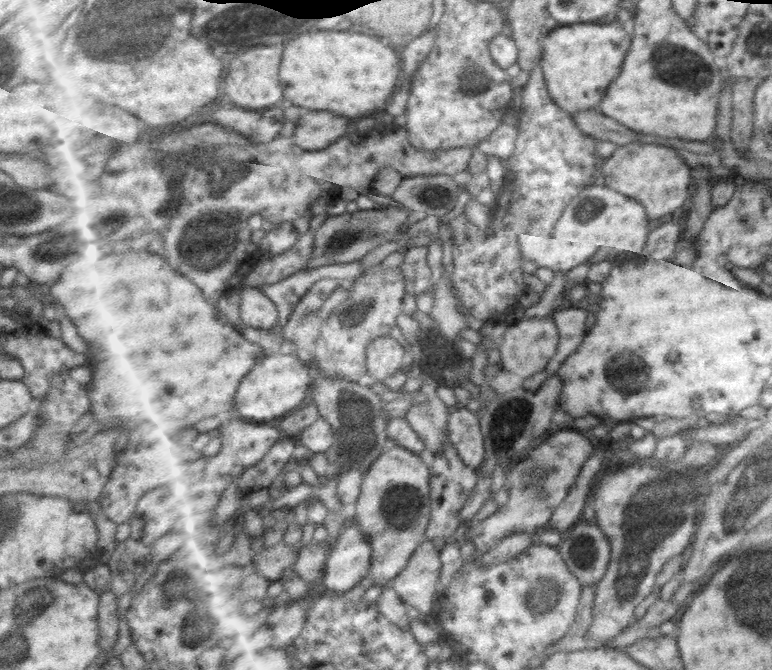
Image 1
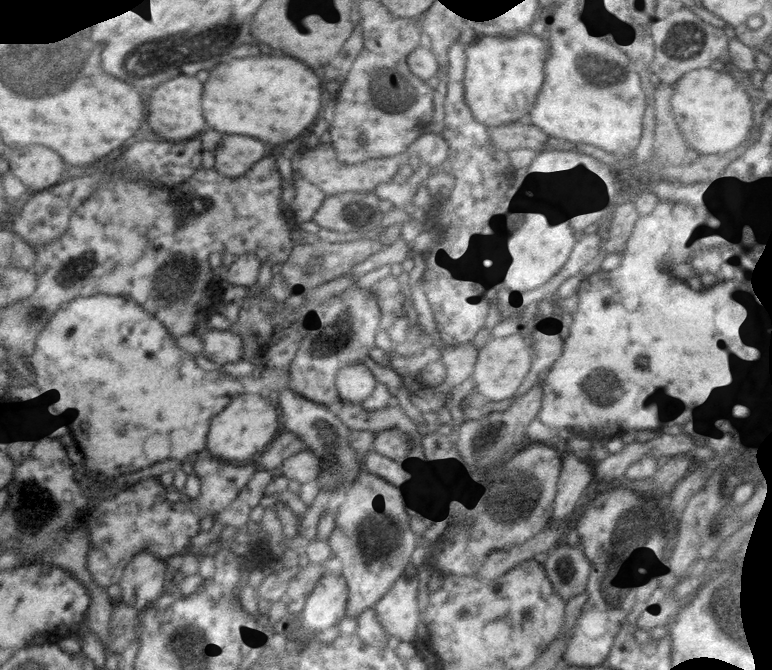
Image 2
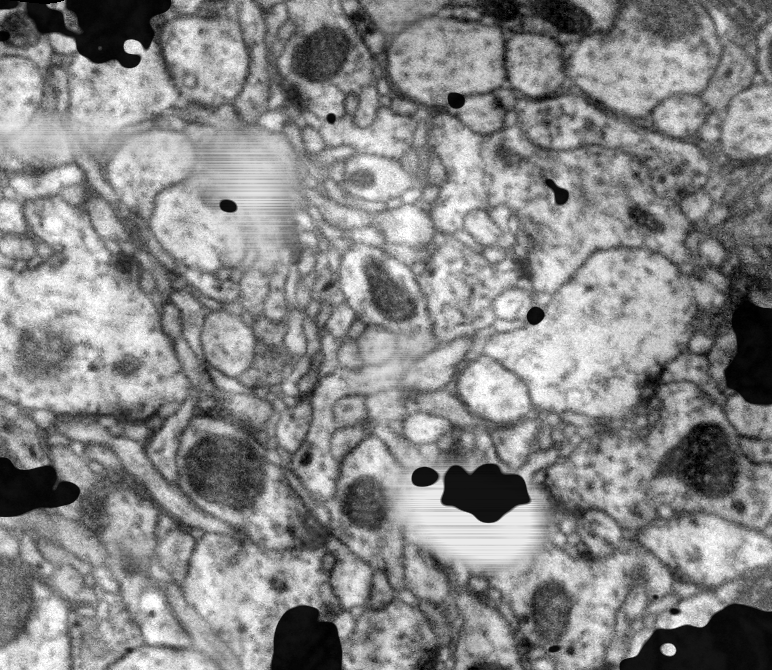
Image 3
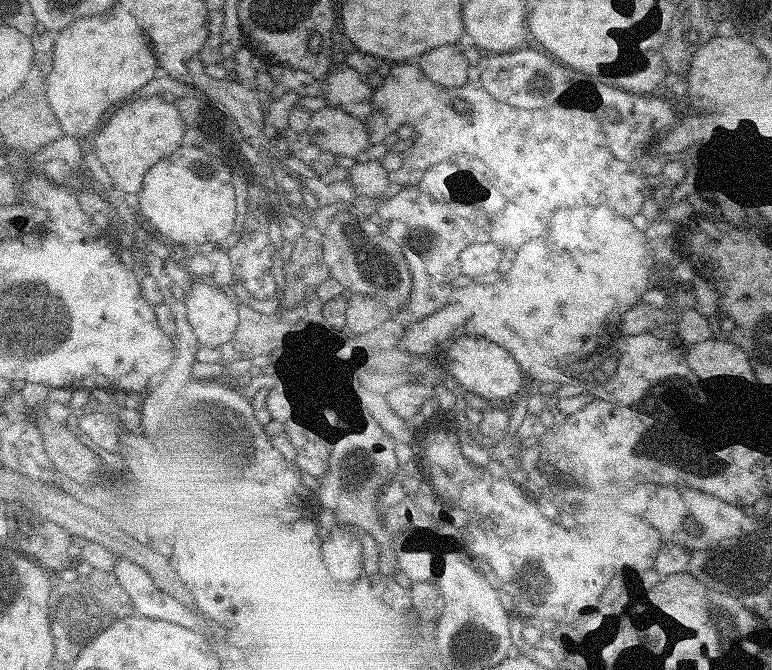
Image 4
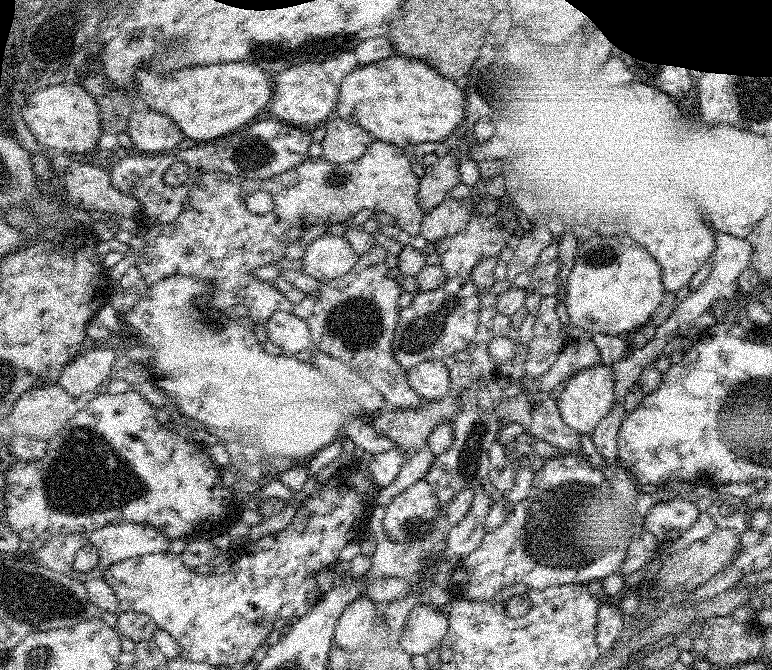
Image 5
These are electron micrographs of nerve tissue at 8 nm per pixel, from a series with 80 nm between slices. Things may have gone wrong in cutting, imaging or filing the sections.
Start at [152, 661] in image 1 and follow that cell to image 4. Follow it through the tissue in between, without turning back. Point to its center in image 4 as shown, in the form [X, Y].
[556, 573]

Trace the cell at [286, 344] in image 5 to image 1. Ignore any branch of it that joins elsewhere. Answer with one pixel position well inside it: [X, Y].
[256, 311]

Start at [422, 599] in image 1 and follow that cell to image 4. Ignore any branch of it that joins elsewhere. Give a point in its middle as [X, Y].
[342, 554]

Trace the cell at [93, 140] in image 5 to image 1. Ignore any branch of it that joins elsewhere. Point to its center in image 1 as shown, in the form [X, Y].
[0, 111]

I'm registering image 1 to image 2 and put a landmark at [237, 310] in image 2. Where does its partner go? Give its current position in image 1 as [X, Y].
[269, 274]

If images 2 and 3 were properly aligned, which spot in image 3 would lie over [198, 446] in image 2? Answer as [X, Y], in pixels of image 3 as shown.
[535, 402]

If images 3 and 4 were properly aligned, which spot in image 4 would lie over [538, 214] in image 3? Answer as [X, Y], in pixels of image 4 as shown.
[499, 168]

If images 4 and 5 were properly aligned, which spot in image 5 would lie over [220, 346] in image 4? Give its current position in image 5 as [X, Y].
[571, 430]

